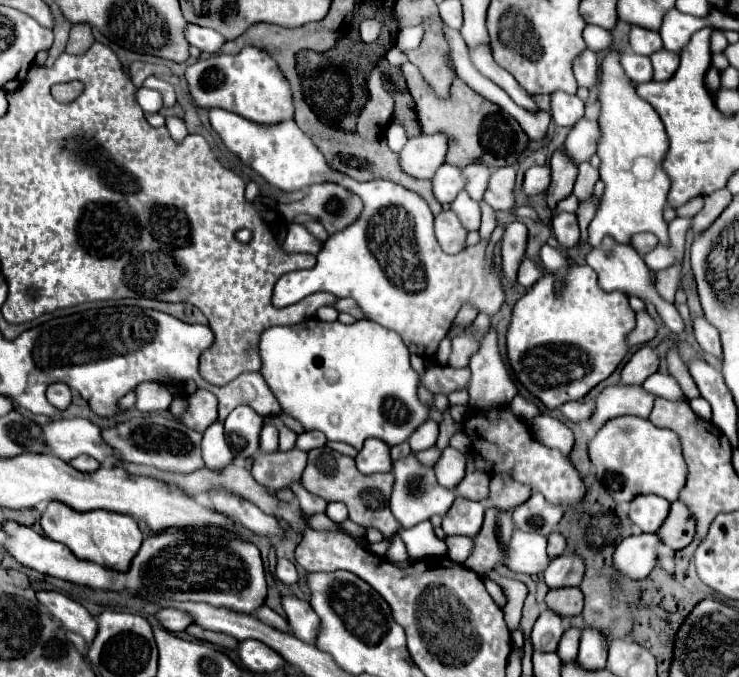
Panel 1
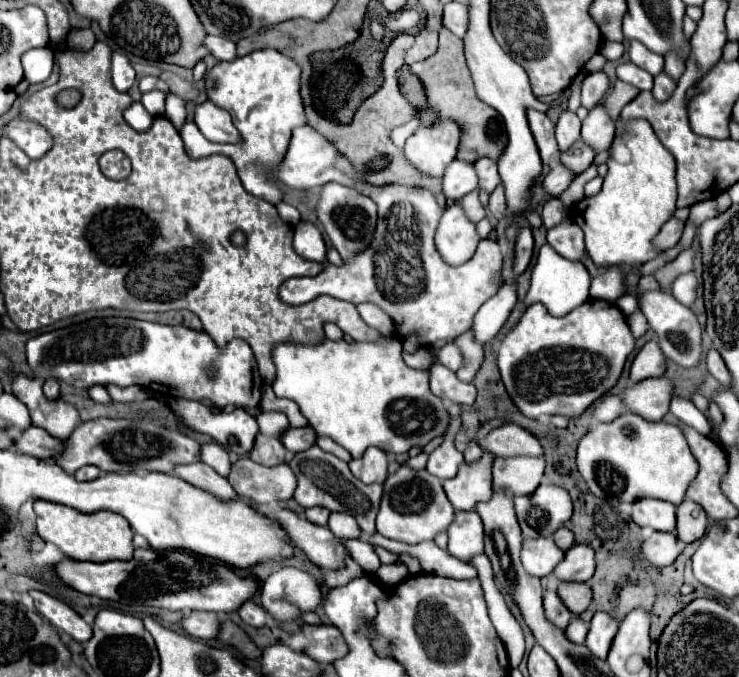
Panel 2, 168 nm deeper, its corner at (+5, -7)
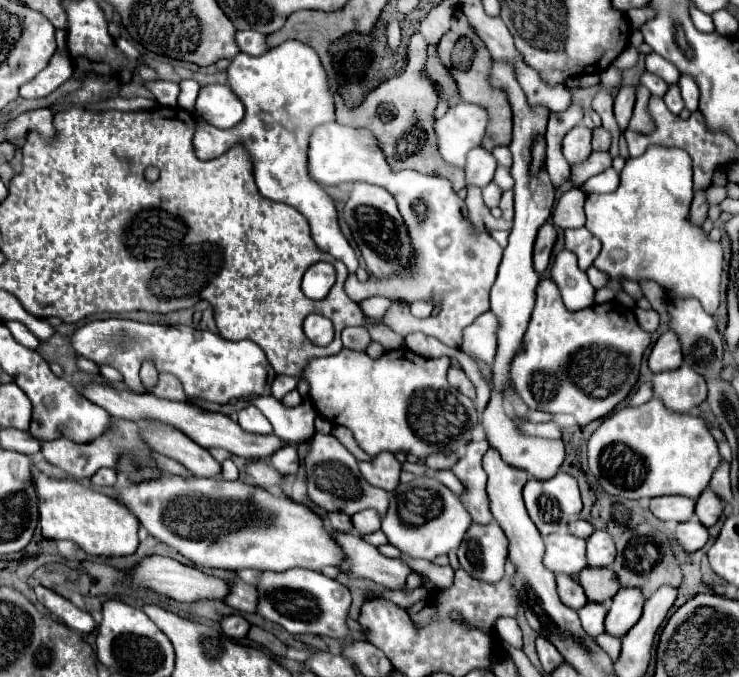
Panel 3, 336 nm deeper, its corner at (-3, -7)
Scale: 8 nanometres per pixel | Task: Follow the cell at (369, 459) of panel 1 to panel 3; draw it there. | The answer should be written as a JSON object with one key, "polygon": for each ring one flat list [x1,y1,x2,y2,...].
{"polygon":[[382,452,370,462,360,462,360,472,368,484,386,492,392,492,400,482,400,462,390,452]]}

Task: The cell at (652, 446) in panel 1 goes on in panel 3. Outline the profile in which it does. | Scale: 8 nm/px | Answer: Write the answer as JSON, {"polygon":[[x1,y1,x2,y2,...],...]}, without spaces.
{"polygon":[[652,398,642,406,626,406,612,412,588,442,588,464,600,486,620,498,654,498,682,494,698,498,708,486,722,456,706,420,680,414]]}

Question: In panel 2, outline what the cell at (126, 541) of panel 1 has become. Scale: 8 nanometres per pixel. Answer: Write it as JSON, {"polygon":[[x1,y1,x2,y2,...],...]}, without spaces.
{"polygon":[[36,500,34,512,38,516,36,530,44,542,52,542,58,546,68,558,74,560,92,560,92,562,110,562,110,560,130,560,132,558,132,528,130,524,114,514,114,512,96,512,96,514,82,514,74,512,68,506]]}

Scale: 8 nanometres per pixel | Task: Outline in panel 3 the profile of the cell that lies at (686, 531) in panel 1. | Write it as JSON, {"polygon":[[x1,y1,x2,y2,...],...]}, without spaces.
{"polygon":[[706,488,700,494,700,498,696,500,696,516,698,516,698,520,706,528,710,528,710,526,716,524,716,520,718,520,720,514,722,514,722,500,718,498,716,492,712,492,710,488]]}

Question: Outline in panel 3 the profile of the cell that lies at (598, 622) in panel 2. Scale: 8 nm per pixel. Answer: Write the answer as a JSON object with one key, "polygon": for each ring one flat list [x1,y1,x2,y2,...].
{"polygon":[[624,588,612,598,612,608,606,616,606,632,622,638,642,616,642,606,646,598,640,588]]}

